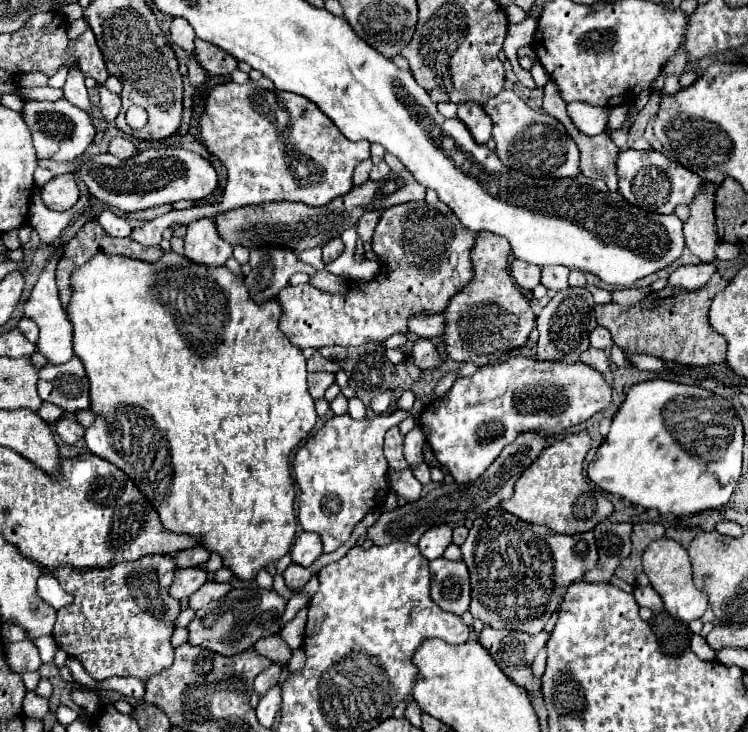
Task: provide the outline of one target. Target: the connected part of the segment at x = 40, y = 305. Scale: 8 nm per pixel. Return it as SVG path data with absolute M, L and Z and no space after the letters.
M52 256L48 260L48 264L44 266L44 272L38 278L38 284L32 290L32 296L28 298L28 302L24 304L24 308L20 312L20 316L32 318L40 326L38 352L44 354L50 364L64 364L64 362L68 362L74 356L74 350L72 350L72 322L68 320L68 316L64 316L64 308L60 304L56 280L54 280L54 270L56 270L58 258L60 256Z

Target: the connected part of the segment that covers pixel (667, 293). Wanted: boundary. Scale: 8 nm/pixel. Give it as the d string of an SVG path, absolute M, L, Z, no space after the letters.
M714 274L702 288L686 290L666 286L662 290L652 290L642 302L622 308L616 302L600 304L594 308L598 326L610 330L612 340L622 350L644 352L662 360L674 360L686 366L708 366L726 360L726 340L714 332L708 324L708 308L716 292L724 290L728 278Z

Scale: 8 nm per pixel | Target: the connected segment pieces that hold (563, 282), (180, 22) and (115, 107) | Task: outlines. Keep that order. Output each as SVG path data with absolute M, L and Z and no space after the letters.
M546 266L542 268L542 284L548 288L548 290L564 290L568 288L568 268L564 266Z
M174 18L172 24L170 24L170 36L172 36L172 42L176 46L180 46L182 50L186 52L192 52L194 50L194 32L192 32L192 26L188 24L188 20L184 18Z
M100 86L100 108L102 108L102 118L106 122L114 122L118 112L120 112L120 96L112 94L110 90L106 90L106 86Z

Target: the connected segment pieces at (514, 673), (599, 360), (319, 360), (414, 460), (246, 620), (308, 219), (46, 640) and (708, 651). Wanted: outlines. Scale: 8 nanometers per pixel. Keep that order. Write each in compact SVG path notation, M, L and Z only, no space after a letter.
M484 626L480 634L480 644L490 652L500 670L510 676L512 682L526 688L528 692L540 690L540 678L534 678L532 660L546 646L548 634L540 632L530 636L516 630L494 630Z
M590 346L586 352L582 352L580 362L584 362L584 364L588 364L588 366L596 368L596 370L598 370L598 372L602 372L602 374L608 374L608 372L610 372L608 356L606 356L606 352L604 352L604 350L598 350L598 348L592 348L592 346Z
M316 352L312 358L308 358L308 360L306 360L306 368L308 368L308 372L318 372L318 370L338 372L338 370L340 370L340 368L338 368L338 364L334 364L334 362L326 360L326 358L324 358L324 356L320 356L318 352Z
M414 426L414 430L406 434L406 442L404 442L404 456L410 466L422 462L422 444L424 444L424 434L418 426Z
M262 588L230 590L228 596L196 610L194 620L188 624L188 644L202 646L224 656L240 654L244 650L250 650L256 640L278 634L284 608L286 600L278 596L276 590L262 590Z
M400 170L390 172L380 182L374 180L364 182L352 188L352 192L340 196L340 200L332 200L332 204L326 204L324 208L308 208L300 202L278 200L272 204L244 206L234 208L232 212L220 212L216 214L214 222L216 230L220 232L220 238L226 240L230 246L244 246L248 250L278 246L278 248L296 248L296 252L302 252L316 246L324 246L328 240L338 238L344 230L356 228L358 220L368 210L386 210L404 202L422 202L424 192L426 188L418 184L408 170Z
M42 636L38 640L34 640L34 644L38 646L40 650L40 658L44 664L54 664L54 656L58 652L58 644L54 642L52 636Z
M694 634L694 636L692 636L690 648L692 648L692 652L694 652L698 658L702 658L702 660L714 660L714 656L716 656L716 652L706 644L706 640L704 640L700 634Z

